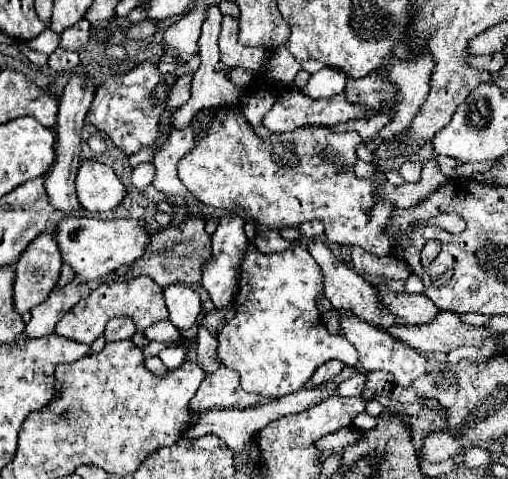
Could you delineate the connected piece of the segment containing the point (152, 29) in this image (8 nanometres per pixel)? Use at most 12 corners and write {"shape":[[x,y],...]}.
{"shape":[[142,20],[126,30],[132,40],[146,40],[158,32],[158,20]]}

